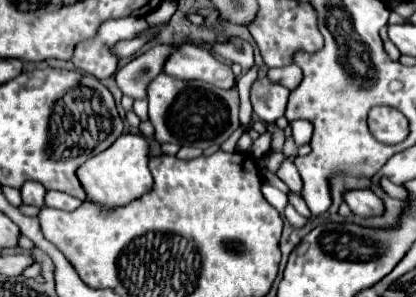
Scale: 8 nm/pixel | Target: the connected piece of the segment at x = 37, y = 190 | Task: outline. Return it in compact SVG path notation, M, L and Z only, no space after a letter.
M25 182L21 186L21 198L23 198L23 204L33 204L33 206L43 206L43 198L45 198L47 190L43 184L39 182Z

